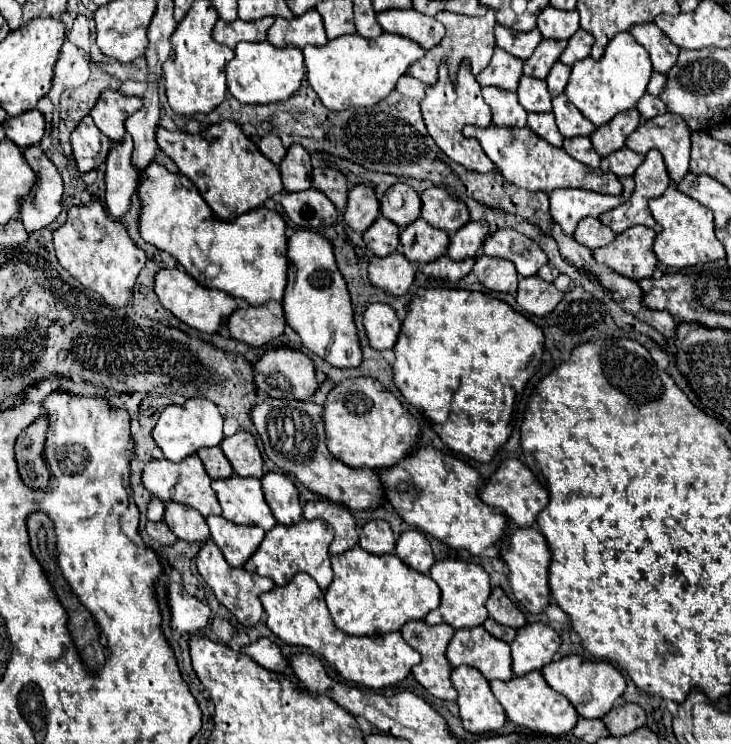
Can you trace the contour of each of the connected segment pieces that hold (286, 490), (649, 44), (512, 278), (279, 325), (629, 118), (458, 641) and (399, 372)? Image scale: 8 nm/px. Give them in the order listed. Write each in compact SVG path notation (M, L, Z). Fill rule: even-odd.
M267 473L263 475L261 483L263 483L265 501L279 523L293 525L303 519L297 487L285 473Z
M655 23L633 25L629 29L629 33L635 37L637 43L641 43L649 51L655 71L667 73L671 69L671 65L675 65L679 47L675 47L671 43L671 39L667 39L667 35Z
M479 255L475 259L473 273L475 273L477 281L489 291L505 291L511 295L515 295L515 291L517 291L519 277L517 277L515 265L507 259Z
M269 301L263 305L247 305L235 309L227 321L229 335L253 347L261 347L285 329L281 303Z
M637 109L623 111L611 119L611 123L605 123L603 127L597 127L595 133L591 135L591 143L595 151L601 157L607 157L609 153L621 149L625 145L625 139L639 127L641 115Z
M483 627L457 629L447 647L447 659L451 667L477 667L489 681L509 681L513 677L509 645L489 635Z
M437 287L417 289L415 297L407 305L407 315L401 323L389 305L371 303L365 309L363 325L373 349L393 347L395 387L401 391L407 403L421 409L431 419L433 429L441 435L443 443L449 449L463 453L475 461L491 461L495 451L511 435L515 395L523 391L523 387L543 361L541 329L521 313L513 311L505 301L489 297L487 293Z

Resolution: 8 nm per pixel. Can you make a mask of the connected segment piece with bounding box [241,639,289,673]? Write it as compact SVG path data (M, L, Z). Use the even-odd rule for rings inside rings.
M259 639L259 641L251 643L251 645L241 647L241 651L243 651L245 655L249 655L255 663L263 665L263 667L269 669L269 671L285 673L287 667L289 667L289 665L287 665L287 659L281 655L279 647L277 647L273 641L269 641L269 639Z

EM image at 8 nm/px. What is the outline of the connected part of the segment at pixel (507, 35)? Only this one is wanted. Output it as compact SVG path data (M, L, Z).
M503 25L495 27L495 37L497 37L497 45L501 49L505 49L507 53L511 53L511 55L515 55L523 61L531 57L531 53L535 51L539 41L543 39L537 29L533 29L533 31L513 31L513 29L507 29Z

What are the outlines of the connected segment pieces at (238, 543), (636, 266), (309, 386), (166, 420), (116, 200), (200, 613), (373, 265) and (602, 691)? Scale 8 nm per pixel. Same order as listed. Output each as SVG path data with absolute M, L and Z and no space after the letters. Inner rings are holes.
M213 515L207 517L207 525L211 529L211 539L219 545L231 567L243 567L245 561L255 553L265 535L261 527L237 525L223 517L213 517Z
M631 227L619 233L611 245L593 251L593 257L597 263L611 267L615 273L633 281L641 281L645 277L651 277L657 265L653 239L653 229Z
M277 347L277 349L267 349L263 357L253 365L253 381L257 389L265 391L271 397L277 399L299 399L305 401L319 385L315 381L315 367L313 361L303 355L301 351L293 351L287 347Z
M189 399L185 405L169 405L155 429L153 439L165 453L169 461L183 461L185 457L197 453L201 447L215 447L223 441L223 415L219 413L217 405L207 399Z
M125 133L123 141L113 143L107 161L105 161L105 205L109 213L119 219L127 209L131 195L135 193L137 181L139 181L139 171L131 161L133 155L133 143L131 137Z
M169 583L169 607L171 625L177 629L179 635L199 633L211 619L209 605L189 595L179 583Z
M397 251L385 257L371 257L367 265L369 281L391 295L405 295L415 279L415 271L417 263L407 261Z
M581 655L561 657L553 663L549 663L547 667L543 667L541 673L543 673L545 681L549 683L549 687L553 691L565 695L573 703L577 713L585 719L601 719L603 715L607 715L611 711L615 699L621 697L625 691L625 679L611 663L591 661Z

